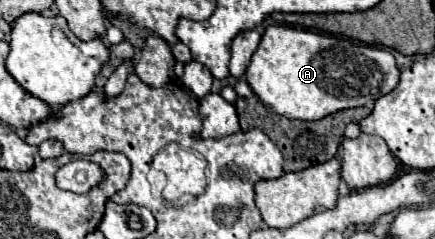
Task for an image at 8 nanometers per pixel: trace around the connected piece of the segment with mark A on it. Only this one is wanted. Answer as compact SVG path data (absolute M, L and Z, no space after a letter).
M268 26L246 70L246 82L270 112L306 122L374 102L392 92L398 80L400 70L388 50L290 26Z

